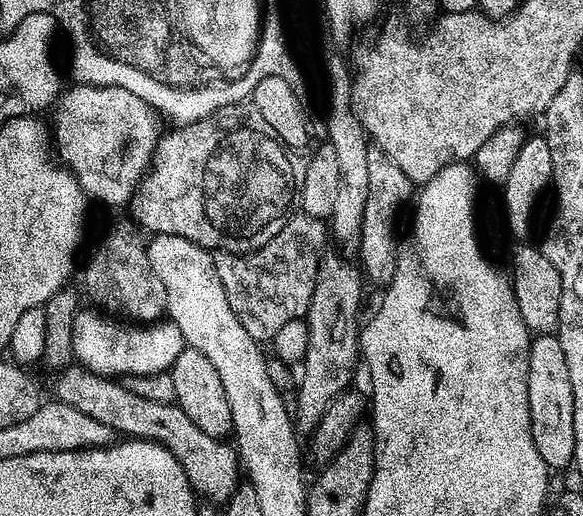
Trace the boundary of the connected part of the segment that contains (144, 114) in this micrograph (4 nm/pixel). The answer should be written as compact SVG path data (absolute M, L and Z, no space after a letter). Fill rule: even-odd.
M72 83L70 87L71 89L68 92L66 89L53 104L53 109L55 108L55 124L53 120L54 151L57 153L58 159L77 178L79 187L87 193L92 201L100 200L103 204L112 204L113 207L121 207L122 209L130 203L133 194L139 188L139 181L142 180L147 169L151 167L151 159L155 156L155 148L159 144L159 137L161 135L161 129L159 129L159 120L161 121L160 113L152 108L147 101L143 100L139 94L129 94L129 90L121 90L121 86L105 86L102 88L101 86L93 86L92 84Z

